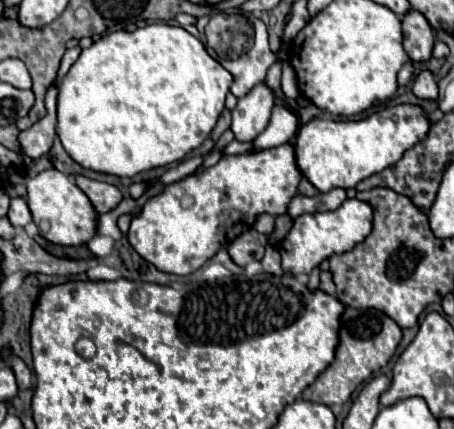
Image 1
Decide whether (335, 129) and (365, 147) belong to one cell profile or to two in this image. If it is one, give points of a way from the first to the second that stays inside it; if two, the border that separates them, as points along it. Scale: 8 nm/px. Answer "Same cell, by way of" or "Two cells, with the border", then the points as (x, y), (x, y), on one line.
Same cell, by way of (351, 138)

